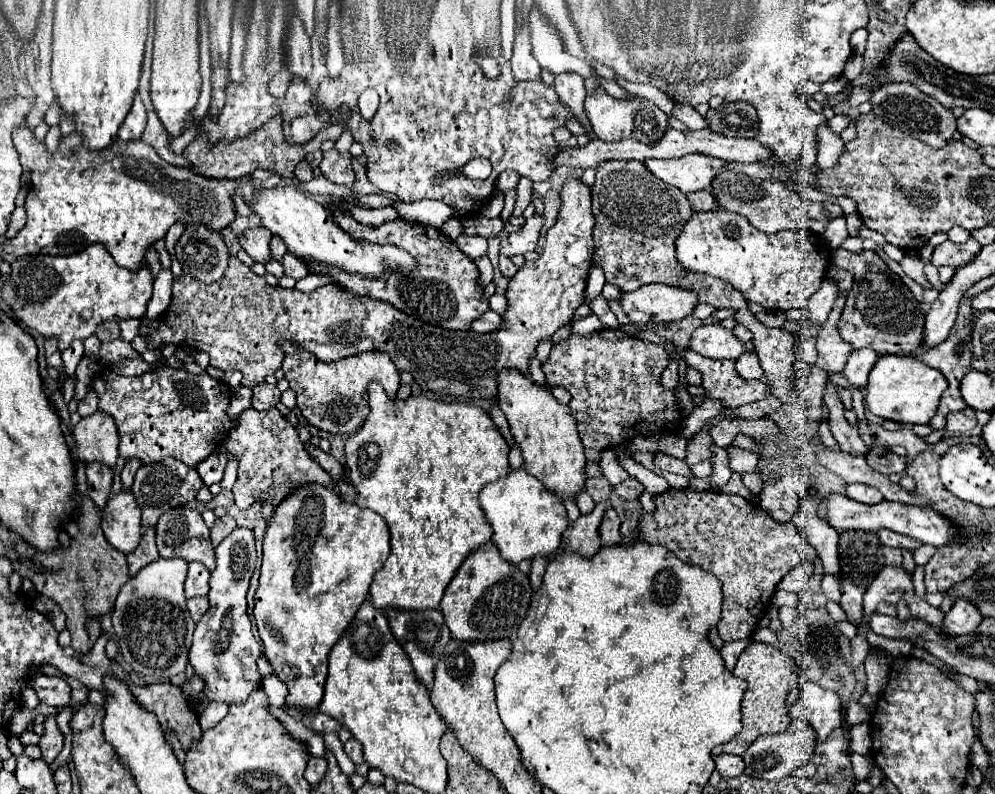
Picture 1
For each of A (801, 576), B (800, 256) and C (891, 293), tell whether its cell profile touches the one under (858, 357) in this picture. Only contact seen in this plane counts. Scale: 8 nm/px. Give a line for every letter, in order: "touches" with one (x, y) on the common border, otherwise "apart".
A: apart
B: apart
C: touches (869, 347)

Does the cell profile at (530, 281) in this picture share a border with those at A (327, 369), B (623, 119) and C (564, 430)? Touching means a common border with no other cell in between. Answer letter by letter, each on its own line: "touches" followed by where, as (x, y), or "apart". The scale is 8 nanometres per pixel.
A: touches (331, 360)
B: apart
C: touches (499, 372)

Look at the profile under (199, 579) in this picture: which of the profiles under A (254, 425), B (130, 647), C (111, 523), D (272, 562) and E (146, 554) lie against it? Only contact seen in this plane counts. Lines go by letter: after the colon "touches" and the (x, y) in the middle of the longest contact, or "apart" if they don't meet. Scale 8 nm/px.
A: apart
B: touches (185, 580)
C: apart
D: apart
E: apart

